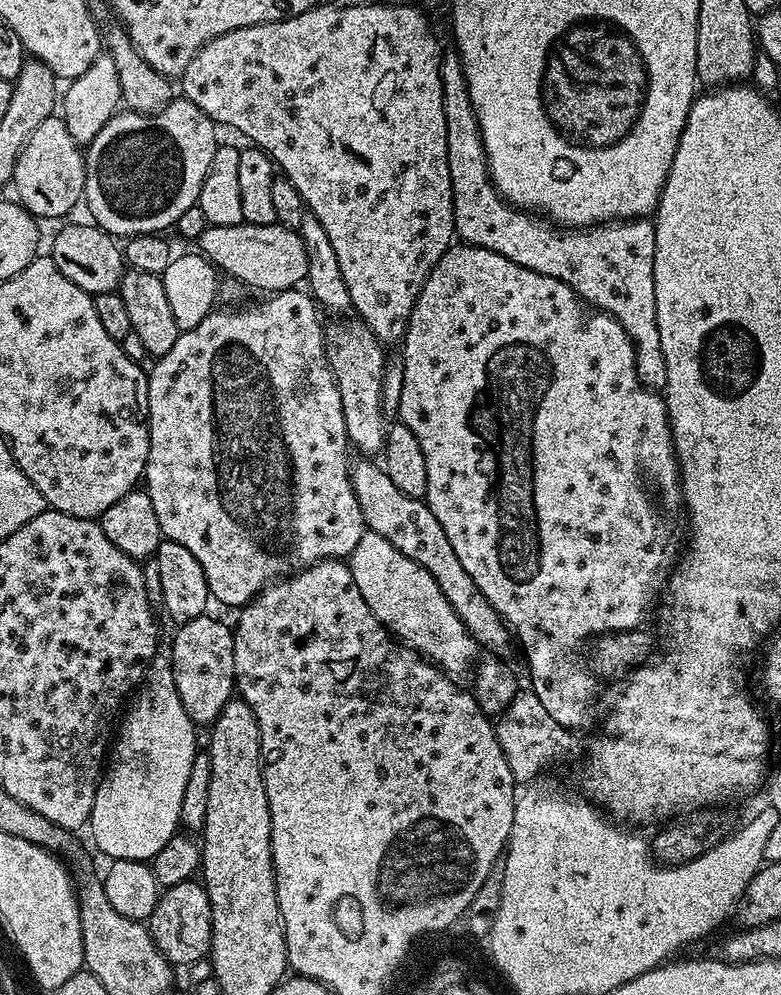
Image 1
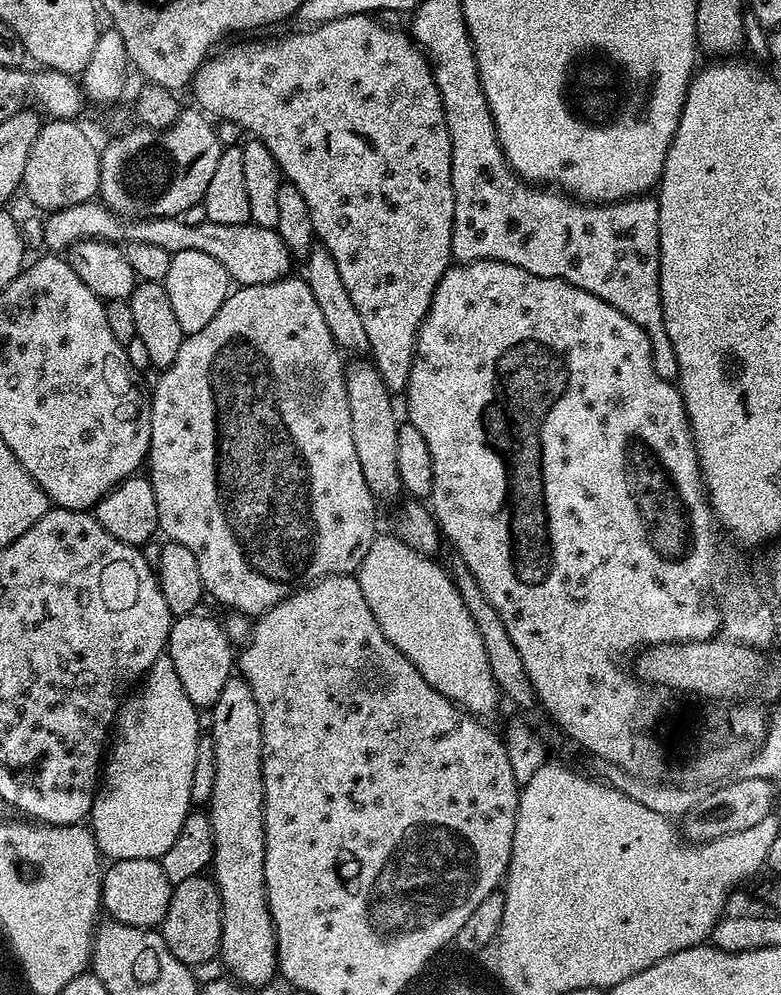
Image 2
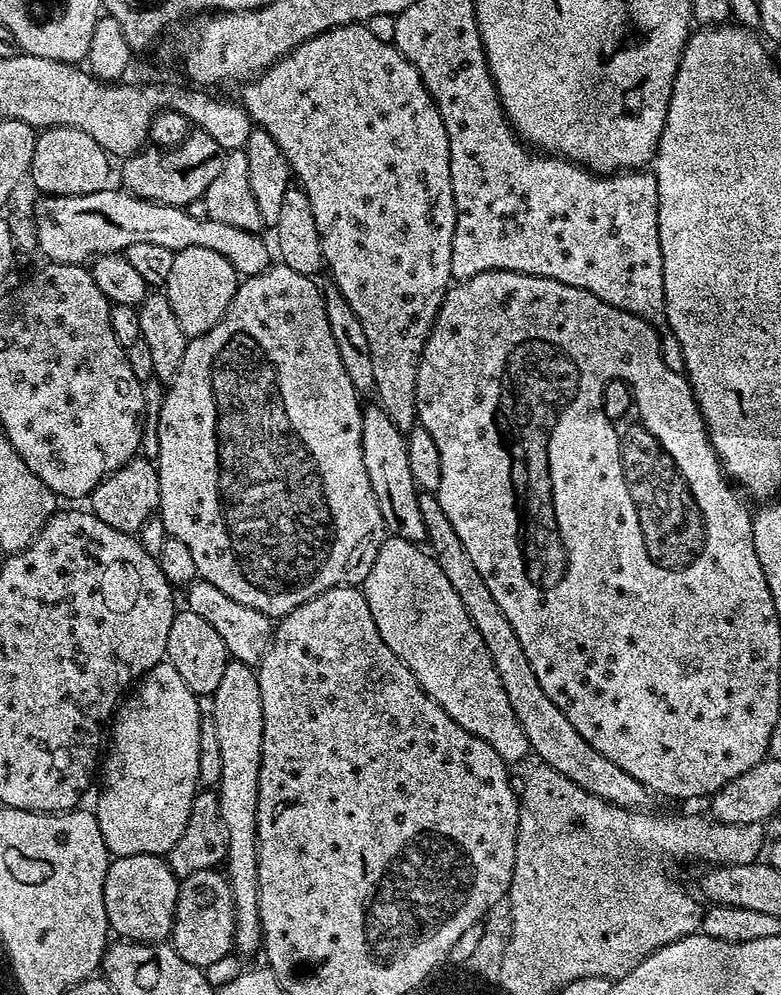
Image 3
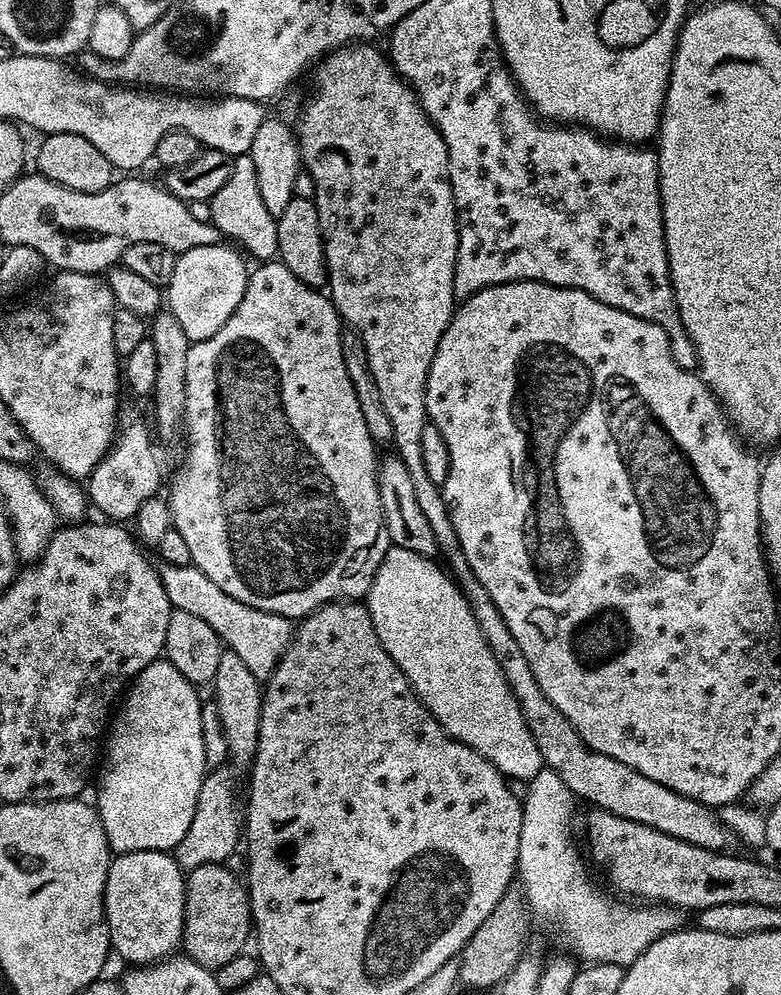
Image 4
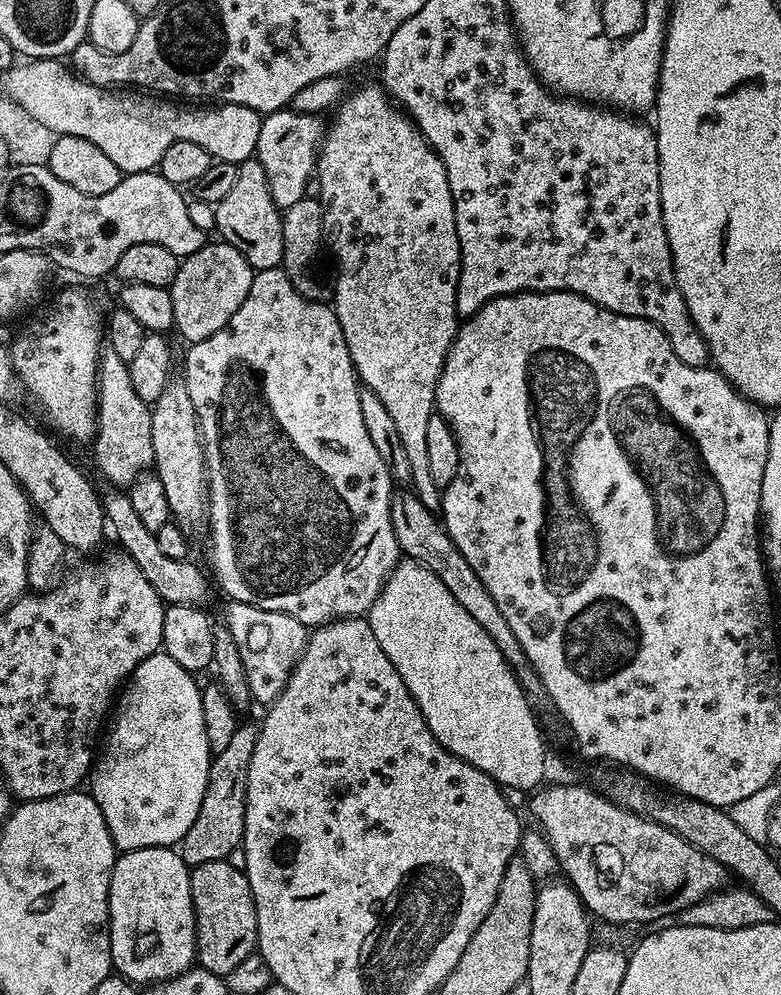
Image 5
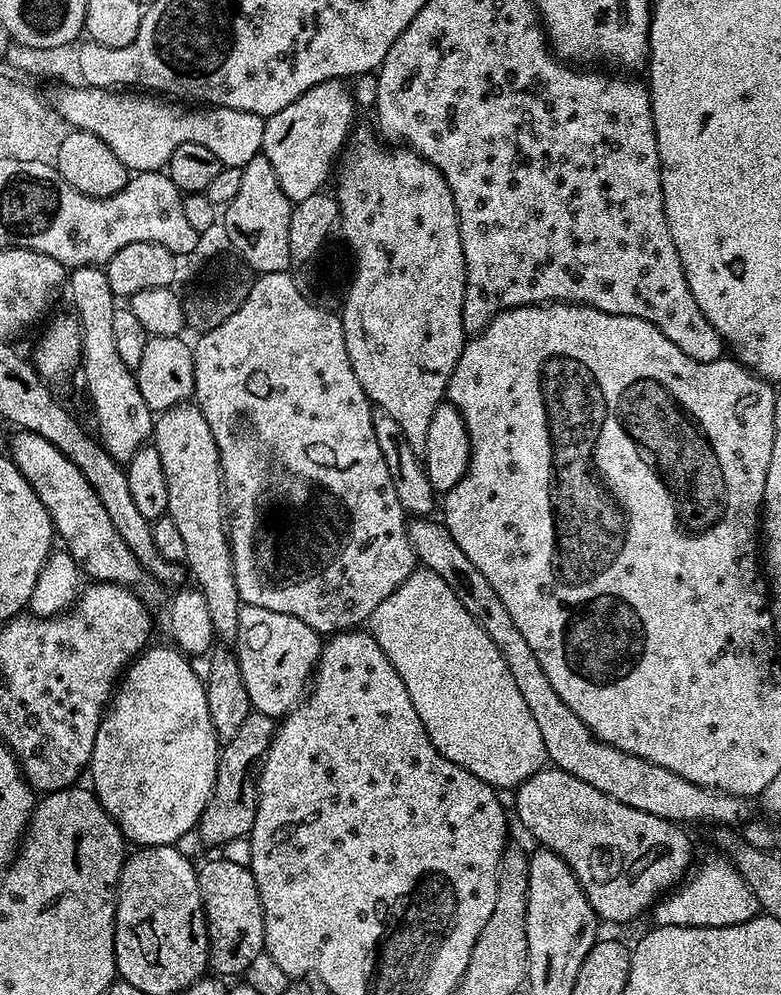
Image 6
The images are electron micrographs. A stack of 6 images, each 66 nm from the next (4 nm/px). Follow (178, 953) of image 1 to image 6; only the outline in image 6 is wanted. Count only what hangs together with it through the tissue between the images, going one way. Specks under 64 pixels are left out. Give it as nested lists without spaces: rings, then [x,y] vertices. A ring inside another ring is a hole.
[[[217,858],[206,861],[204,865],[201,863],[196,877],[208,927],[209,969],[220,978],[243,977],[250,962],[264,952],[264,915],[258,898],[258,882],[254,882],[252,869]]]

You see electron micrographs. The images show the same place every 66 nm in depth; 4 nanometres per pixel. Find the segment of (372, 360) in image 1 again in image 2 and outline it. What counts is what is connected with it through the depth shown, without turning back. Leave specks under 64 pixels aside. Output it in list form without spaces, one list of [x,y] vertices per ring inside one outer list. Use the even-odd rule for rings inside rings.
[[[356,358],[353,360],[356,361],[347,365],[344,377],[346,378],[346,398],[350,401],[350,426],[354,433],[354,450],[358,454],[358,466],[362,466],[362,474],[377,501],[396,500],[402,496],[403,484],[398,474],[398,430],[401,421],[396,420],[396,412],[392,409],[394,396],[382,382],[380,372],[371,359]]]

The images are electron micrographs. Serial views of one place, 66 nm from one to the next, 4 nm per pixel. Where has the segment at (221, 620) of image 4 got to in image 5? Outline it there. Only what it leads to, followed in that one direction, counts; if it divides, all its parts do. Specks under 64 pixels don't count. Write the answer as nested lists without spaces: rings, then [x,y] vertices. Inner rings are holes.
[[[108,490],[108,493],[105,491],[102,503],[105,521],[110,525],[111,531],[112,528],[116,531],[116,540],[120,543],[117,545],[136,563],[138,570],[142,570],[142,574],[146,574],[146,582],[150,582],[150,586],[154,586],[154,590],[160,595],[160,599],[164,601],[165,605],[207,605],[209,577],[206,572],[206,577],[204,577],[204,572],[195,564],[195,559],[170,558],[159,548],[155,532],[146,530],[146,525],[139,520],[127,491]],[[237,600],[225,603],[225,605],[222,622],[234,637],[234,643],[238,646],[238,654],[242,654],[242,666],[246,666],[246,682],[250,686],[252,699],[257,705],[259,703],[261,706],[272,704],[282,694],[298,658],[304,653],[310,635],[309,629],[302,622],[298,622],[298,618],[294,618],[290,614],[262,610],[258,606],[250,606],[246,602]]]

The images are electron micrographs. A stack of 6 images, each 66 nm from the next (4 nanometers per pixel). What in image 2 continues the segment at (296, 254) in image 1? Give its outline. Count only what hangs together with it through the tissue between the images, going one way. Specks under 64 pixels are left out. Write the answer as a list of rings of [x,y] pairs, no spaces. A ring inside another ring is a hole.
[[[96,200],[49,212],[45,220],[48,221],[44,224],[44,240],[52,247],[49,249],[56,254],[63,253],[79,240],[120,242],[125,236],[125,241],[150,242],[153,246],[162,246],[162,250],[171,253],[194,250],[210,254],[210,257],[226,270],[229,281],[240,286],[262,286],[266,282],[278,282],[293,271],[294,253],[288,249],[275,228],[263,228],[251,222],[238,226],[210,223],[186,226],[184,219],[174,216],[129,222],[123,216],[115,216],[105,204]]]

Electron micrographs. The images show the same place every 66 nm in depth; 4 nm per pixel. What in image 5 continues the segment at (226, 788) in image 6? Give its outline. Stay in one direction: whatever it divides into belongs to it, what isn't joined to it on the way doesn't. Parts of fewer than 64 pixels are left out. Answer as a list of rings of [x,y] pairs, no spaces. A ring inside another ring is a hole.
[[[241,723],[240,727],[234,730],[234,738],[226,745],[226,750],[213,755],[212,765],[208,771],[206,794],[202,798],[202,806],[198,806],[198,818],[194,818],[194,826],[186,830],[178,845],[180,857],[188,865],[226,860],[232,851],[243,845],[246,822],[246,778],[250,758],[254,754],[254,746],[259,737],[260,729],[255,723]]]

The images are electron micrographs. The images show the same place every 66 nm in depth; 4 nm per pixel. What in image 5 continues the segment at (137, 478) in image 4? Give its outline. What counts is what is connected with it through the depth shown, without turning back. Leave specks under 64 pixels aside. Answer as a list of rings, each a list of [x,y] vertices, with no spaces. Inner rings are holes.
[[[105,347],[100,354],[100,375],[96,378],[98,393],[98,421],[96,423],[96,468],[116,490],[127,490],[139,476],[153,467],[154,442],[150,438],[152,410],[142,402],[130,383],[128,364]]]

